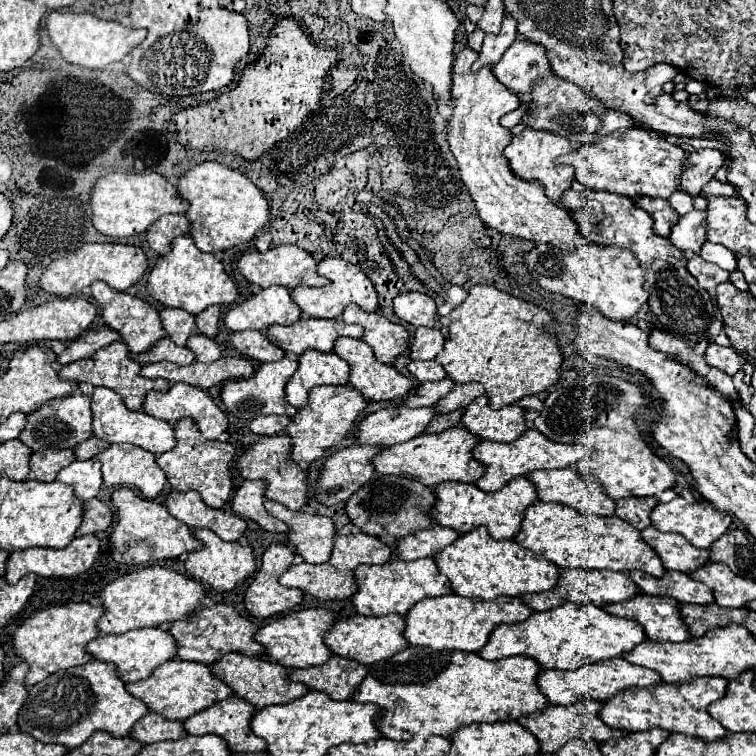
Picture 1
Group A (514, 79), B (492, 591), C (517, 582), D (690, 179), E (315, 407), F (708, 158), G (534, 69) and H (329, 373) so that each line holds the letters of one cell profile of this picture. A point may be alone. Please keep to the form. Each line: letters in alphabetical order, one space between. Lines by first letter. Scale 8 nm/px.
A G
B C
D F
E
H

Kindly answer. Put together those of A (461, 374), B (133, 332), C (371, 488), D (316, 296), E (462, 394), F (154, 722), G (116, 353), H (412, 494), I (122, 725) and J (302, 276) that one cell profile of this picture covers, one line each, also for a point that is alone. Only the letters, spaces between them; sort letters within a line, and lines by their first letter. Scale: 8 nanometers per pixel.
A
B
C H
D
E
F
G
I
J

